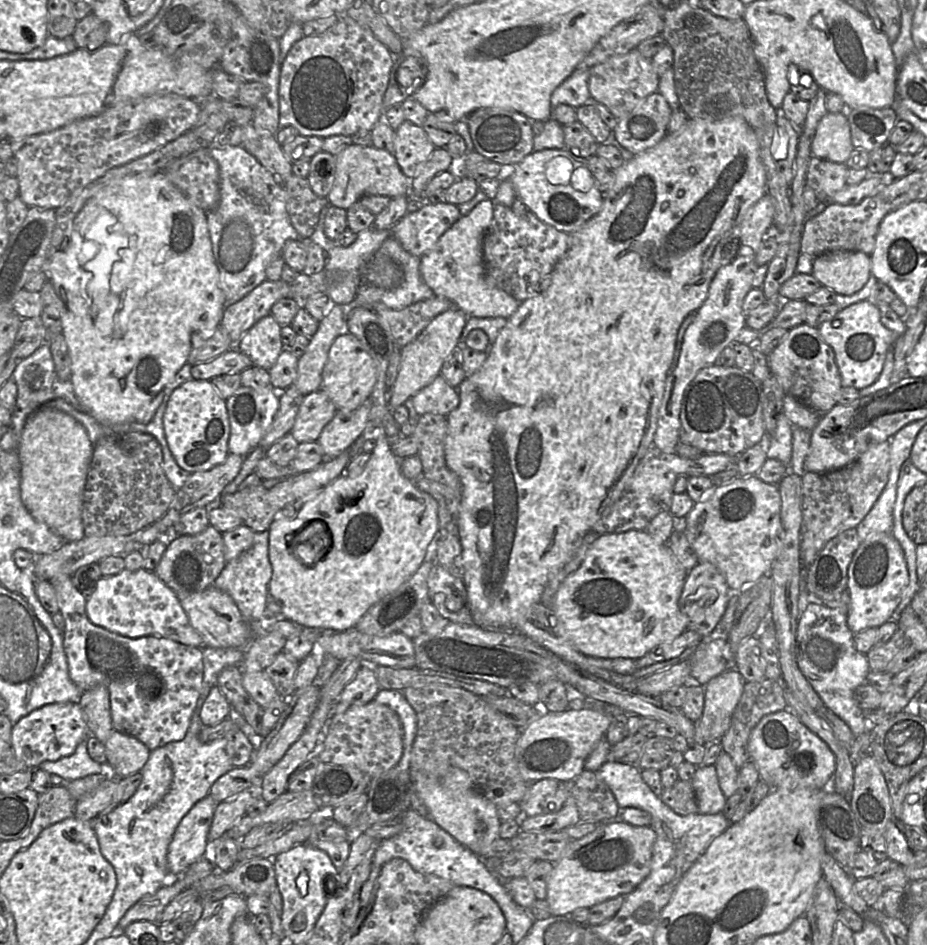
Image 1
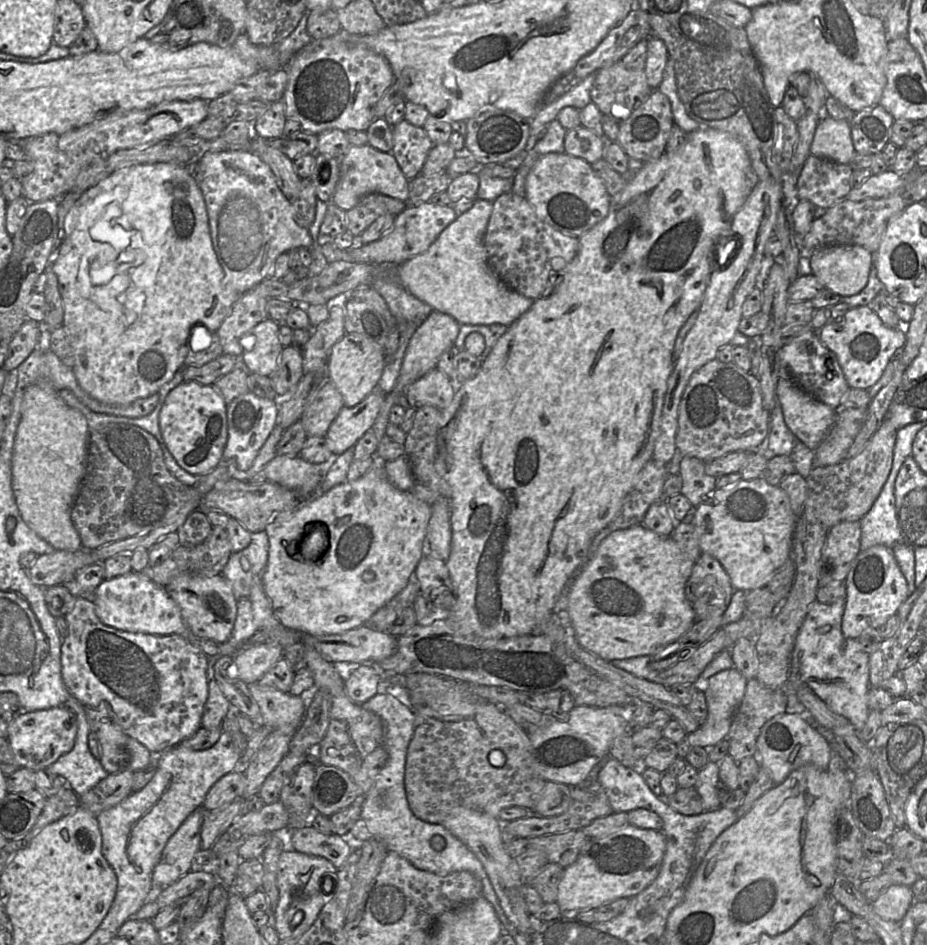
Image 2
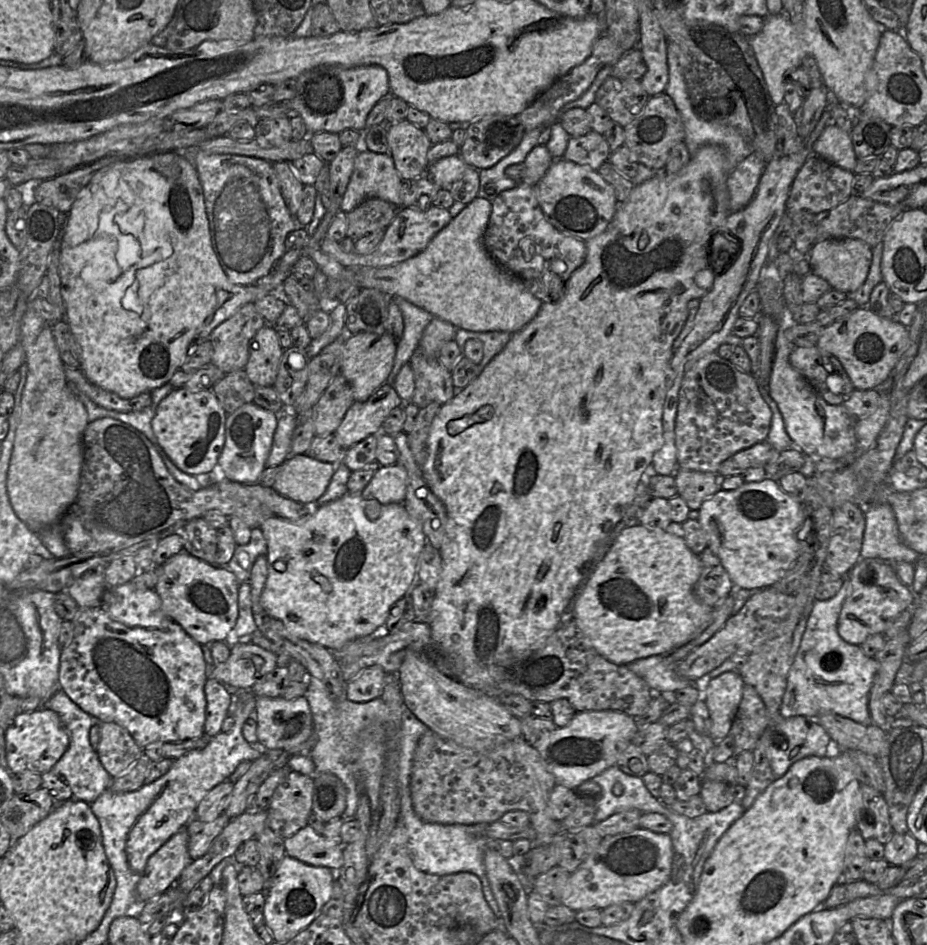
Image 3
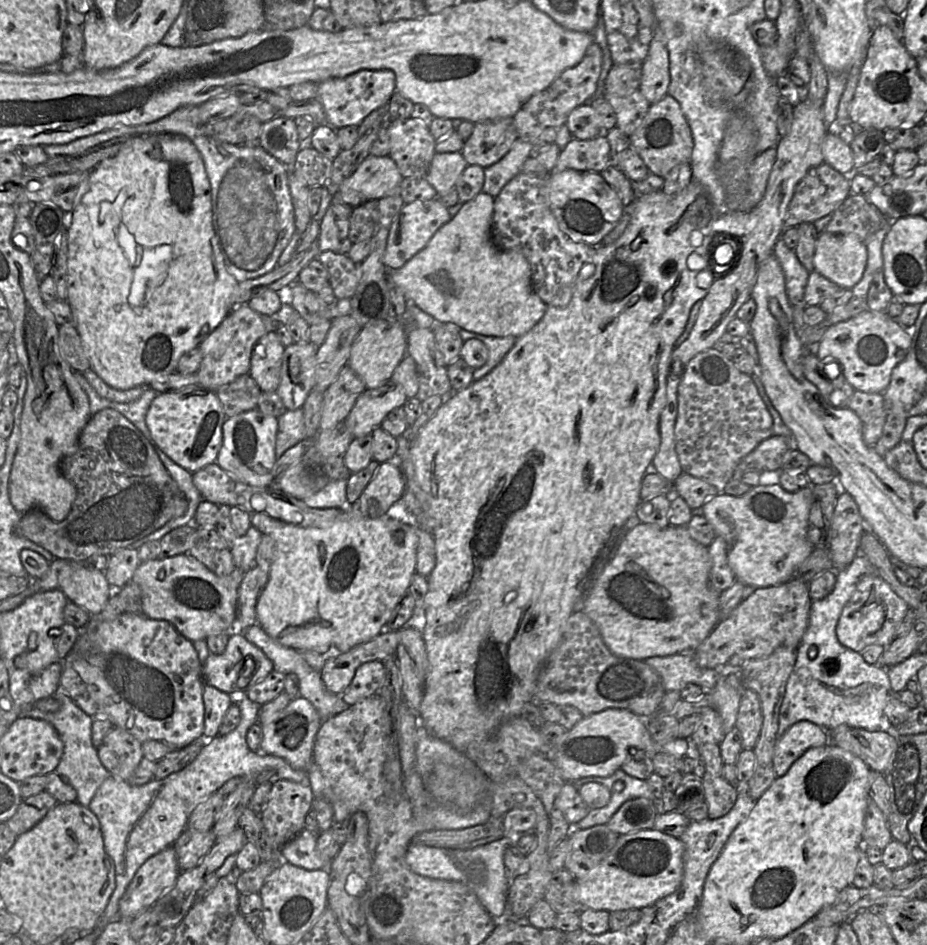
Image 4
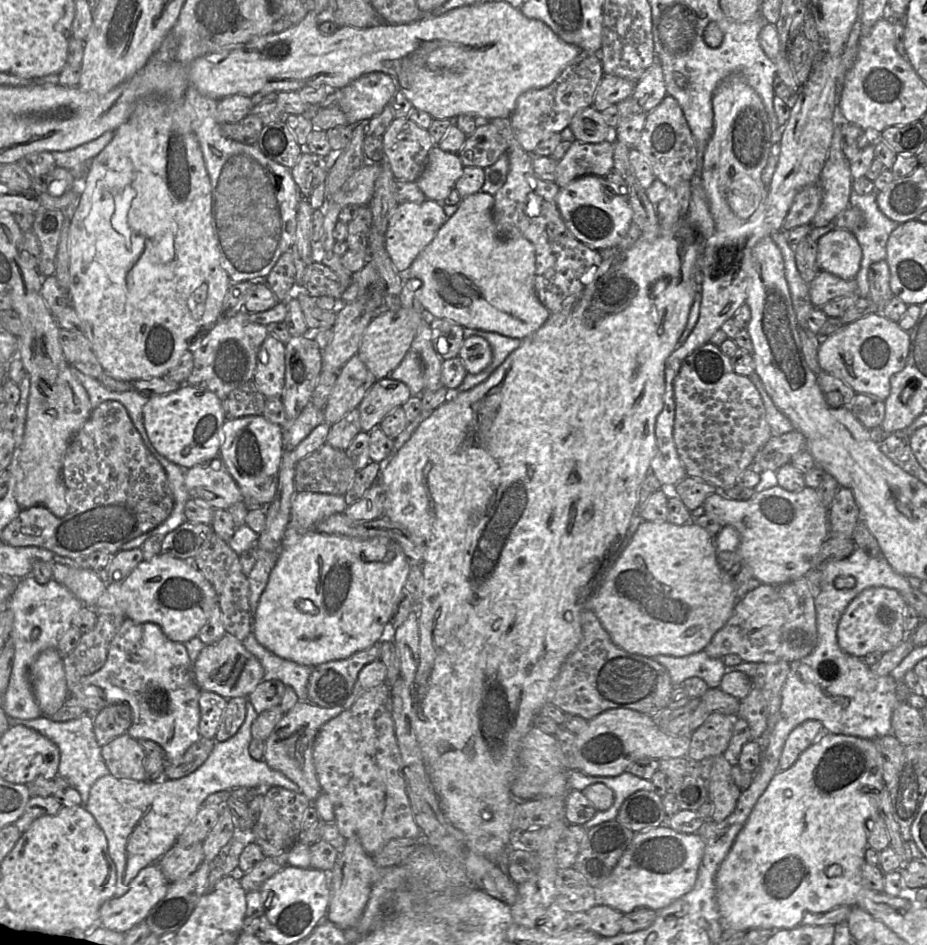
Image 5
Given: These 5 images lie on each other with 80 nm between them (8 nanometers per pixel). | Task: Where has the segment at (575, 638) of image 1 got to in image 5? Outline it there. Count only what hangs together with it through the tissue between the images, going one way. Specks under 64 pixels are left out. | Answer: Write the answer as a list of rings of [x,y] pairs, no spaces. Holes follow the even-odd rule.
[[[643,520],[628,546],[616,558],[609,569],[599,590],[592,595],[592,611],[598,617],[604,629],[608,632],[613,643],[621,649],[632,654],[646,657],[655,657],[657,655],[683,657],[705,649],[713,636],[732,616],[737,601],[734,577],[724,572],[718,564],[715,537],[711,536],[704,528],[694,522],[676,525],[668,521],[657,522]]]

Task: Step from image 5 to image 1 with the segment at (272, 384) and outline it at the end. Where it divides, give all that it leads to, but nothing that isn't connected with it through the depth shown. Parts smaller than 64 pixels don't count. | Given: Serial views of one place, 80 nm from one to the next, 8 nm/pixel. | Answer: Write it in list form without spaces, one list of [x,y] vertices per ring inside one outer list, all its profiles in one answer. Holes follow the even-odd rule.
[[[269,314],[241,337],[239,350],[251,359],[253,366],[269,371],[284,350],[280,333],[281,325]]]

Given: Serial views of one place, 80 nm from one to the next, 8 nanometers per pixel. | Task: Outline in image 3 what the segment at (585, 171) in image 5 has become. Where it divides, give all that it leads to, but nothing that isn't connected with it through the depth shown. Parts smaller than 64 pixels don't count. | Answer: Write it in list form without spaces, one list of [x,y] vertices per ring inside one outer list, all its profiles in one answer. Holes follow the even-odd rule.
[[[591,130],[586,135],[570,137],[562,158],[597,171],[610,153],[605,137]]]

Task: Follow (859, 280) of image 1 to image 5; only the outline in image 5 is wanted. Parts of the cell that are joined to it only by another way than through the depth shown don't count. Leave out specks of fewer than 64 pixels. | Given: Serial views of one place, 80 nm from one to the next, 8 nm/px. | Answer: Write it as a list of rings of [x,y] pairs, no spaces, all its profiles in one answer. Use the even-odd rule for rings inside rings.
[[[833,229],[818,240],[817,260],[822,271],[850,280],[859,272],[862,249],[851,231]]]

